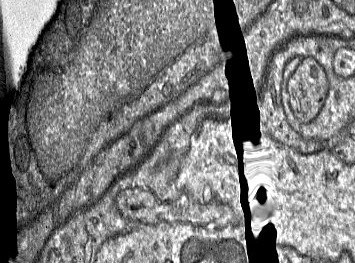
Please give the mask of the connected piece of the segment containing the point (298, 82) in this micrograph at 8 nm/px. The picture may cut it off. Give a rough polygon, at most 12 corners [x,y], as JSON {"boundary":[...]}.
{"boundary":[[319,55],[295,72],[301,122],[322,109],[330,83]]}

